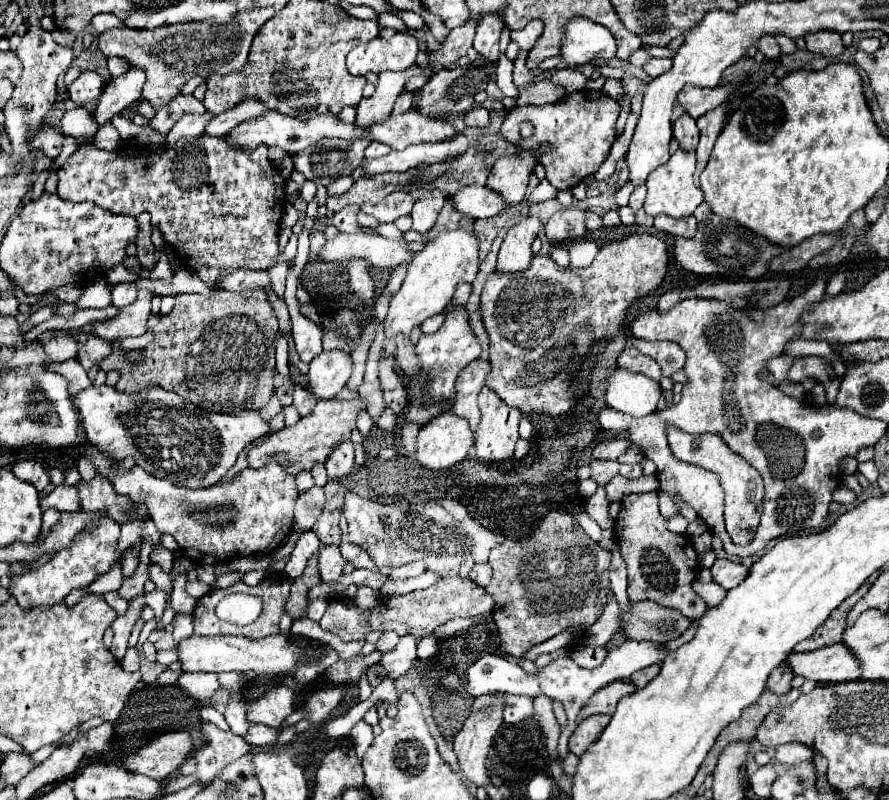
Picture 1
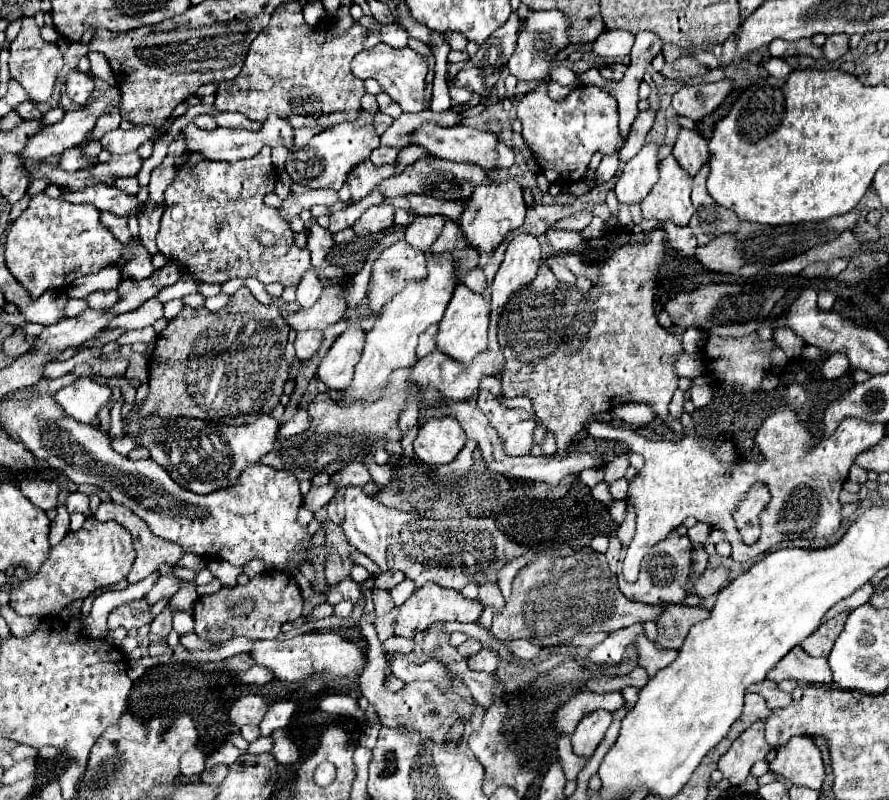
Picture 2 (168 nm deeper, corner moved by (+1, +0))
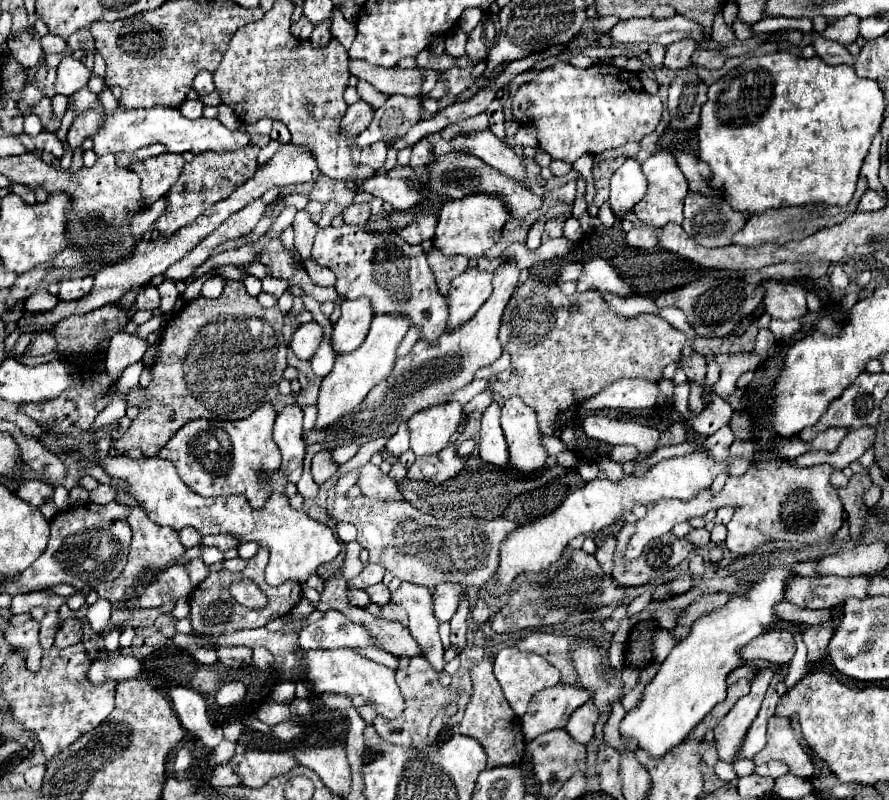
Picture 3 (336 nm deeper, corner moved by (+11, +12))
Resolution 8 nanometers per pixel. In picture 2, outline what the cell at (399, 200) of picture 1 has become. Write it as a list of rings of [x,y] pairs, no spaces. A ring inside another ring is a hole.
[[[378,204],[378,206],[370,206],[352,226],[352,230],[356,232],[356,236],[368,236],[368,234],[378,234],[386,228],[392,228],[394,222],[394,206],[390,204]]]

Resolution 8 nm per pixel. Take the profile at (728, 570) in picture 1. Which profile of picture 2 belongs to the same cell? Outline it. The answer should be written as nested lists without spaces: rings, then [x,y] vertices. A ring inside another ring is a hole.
[[[706,568],[700,578],[694,582],[694,594],[700,598],[718,594],[728,580],[728,570],[724,568]]]

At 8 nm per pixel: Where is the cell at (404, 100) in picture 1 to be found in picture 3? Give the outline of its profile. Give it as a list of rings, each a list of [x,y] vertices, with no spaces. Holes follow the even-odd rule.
[[[360,100],[352,106],[348,106],[340,126],[348,136],[358,136],[362,130],[368,128],[368,124],[372,122],[372,116],[374,116],[374,108],[368,102]]]

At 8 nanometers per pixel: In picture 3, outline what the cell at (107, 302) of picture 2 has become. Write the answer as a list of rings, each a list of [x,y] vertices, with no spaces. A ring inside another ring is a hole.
[[[92,276],[78,278],[78,280],[68,280],[68,282],[60,282],[58,298],[60,300],[78,300],[78,298],[86,296],[92,290],[92,284],[94,284]]]

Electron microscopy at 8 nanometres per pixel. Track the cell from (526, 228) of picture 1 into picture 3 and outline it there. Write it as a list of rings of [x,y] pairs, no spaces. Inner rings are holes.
[[[506,258],[492,274],[494,274],[492,278],[494,290],[472,320],[468,320],[456,332],[444,332],[436,340],[418,340],[410,354],[396,360],[396,366],[390,378],[380,382],[376,388],[372,388],[372,392],[356,408],[356,412],[350,412],[348,416],[344,416],[340,424],[332,424],[332,428],[324,428],[324,432],[320,432],[318,428],[304,432],[304,444],[310,446],[318,442],[322,444],[322,450],[332,452],[336,446],[350,444],[354,438],[360,442],[366,442],[378,436],[394,434],[402,420],[408,420],[412,414],[428,406],[444,404],[454,390],[472,382],[474,372],[480,366],[486,366],[498,360],[502,354],[502,348],[498,342],[498,328],[500,328],[502,312],[514,288],[518,286],[520,268],[514,258]]]

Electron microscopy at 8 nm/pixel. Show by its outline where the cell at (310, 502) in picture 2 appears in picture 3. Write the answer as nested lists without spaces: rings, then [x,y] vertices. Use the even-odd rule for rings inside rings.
[[[352,442],[352,444],[348,444],[348,446],[340,446],[340,448],[336,448],[336,450],[332,452],[332,462],[334,462],[336,466],[346,464],[346,462],[358,452],[358,448],[360,448],[358,442]]]

